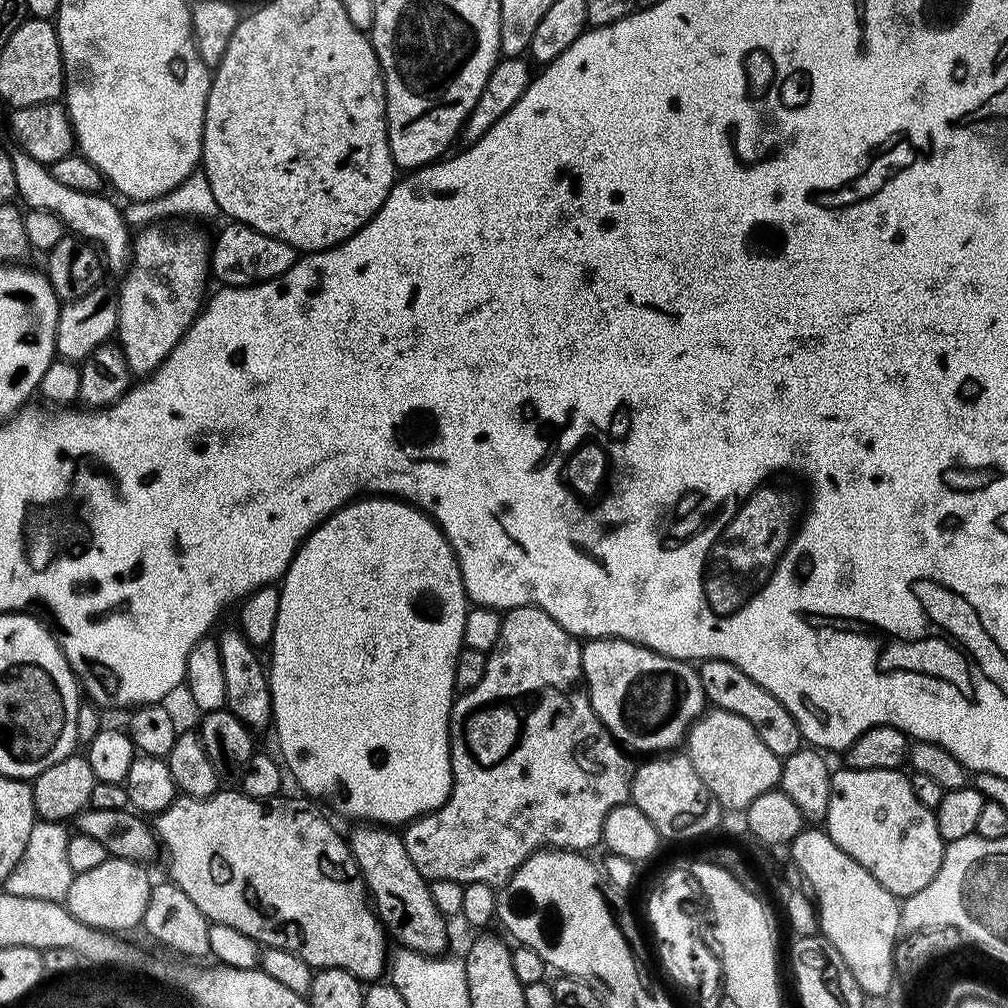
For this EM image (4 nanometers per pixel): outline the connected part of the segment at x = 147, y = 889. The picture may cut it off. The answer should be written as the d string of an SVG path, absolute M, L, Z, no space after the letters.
M109 858L102 866L94 866L94 870L77 872L70 882L70 890L66 907L78 922L101 932L121 934L127 928L141 923L146 914L146 906L150 902L153 881L148 880L147 867L134 860L117 860Z

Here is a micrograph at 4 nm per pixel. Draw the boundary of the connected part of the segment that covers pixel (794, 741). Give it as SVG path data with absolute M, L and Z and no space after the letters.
M701 660L698 671L705 701L713 709L746 718L746 722L754 726L754 734L758 734L758 738L762 738L762 743L776 756L781 758L789 756L802 746L798 722L794 722L786 706L782 706L782 702L778 702L778 698L774 698L770 690L758 686L758 682L750 678L750 674L742 674L738 666L725 660Z

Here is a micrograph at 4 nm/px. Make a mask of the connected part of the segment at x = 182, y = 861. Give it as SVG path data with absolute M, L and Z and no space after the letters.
M217 790L214 795L207 798L177 795L176 801L166 811L159 813L155 820L155 835L163 849L165 846L168 850L168 856L172 859L171 883L177 884L188 895L190 902L194 902L194 906L198 906L198 910L202 910L202 914L209 922L233 927L256 940L264 948L290 950L290 954L298 954L298 958L302 958L302 962L306 962L313 970L341 968L361 982L376 982L383 977L380 976L383 972L385 975L386 965L390 960L390 952L388 956L389 937L386 935L384 925L380 922L380 917L370 907L368 889L364 887L364 882L359 877L360 867L354 858L349 841L345 837L343 840L336 833L335 826L326 817L319 816L318 813L311 812L308 808L299 808L296 804L287 804L284 798L252 800L239 790L233 790L233 792Z

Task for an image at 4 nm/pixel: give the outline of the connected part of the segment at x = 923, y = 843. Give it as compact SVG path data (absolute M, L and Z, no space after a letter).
M847 766L841 767L841 769L841 772L838 772L838 770L832 772L832 781L830 782L830 806L828 807L828 814L826 817L826 831L829 838L831 838L831 840L836 843L839 848L841 848L842 850L846 850L846 854L850 854L850 858L854 858L854 862L858 862L859 864L861 864L861 866L864 867L864 869L866 869L867 872L872 877L874 877L874 879L876 879L876 881L878 881L879 884L882 885L883 888L886 889L892 896L897 898L907 898L913 896L914 894L918 894L918 890L922 890L923 888L925 888L926 885L928 885L934 878L934 874L938 874L938 870L942 866L942 858L944 857L946 842L938 834L938 822L936 821L935 811L933 811L933 809L931 808L927 808L926 806L922 806L922 802L918 802L918 798L914 798L914 790L910 786L908 776L905 775L903 771L893 770L891 768L888 770L854 770L853 768Z

